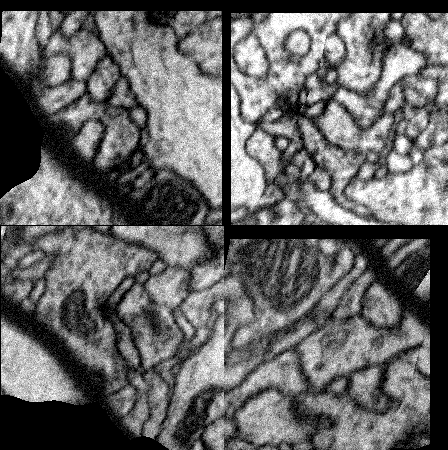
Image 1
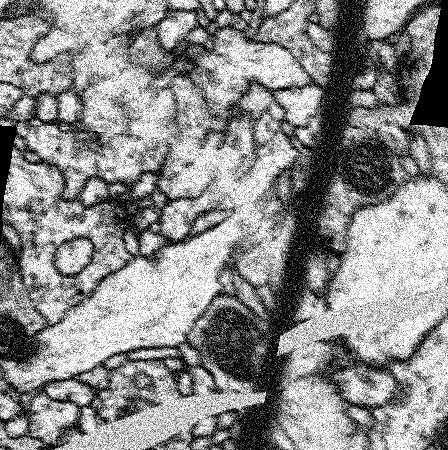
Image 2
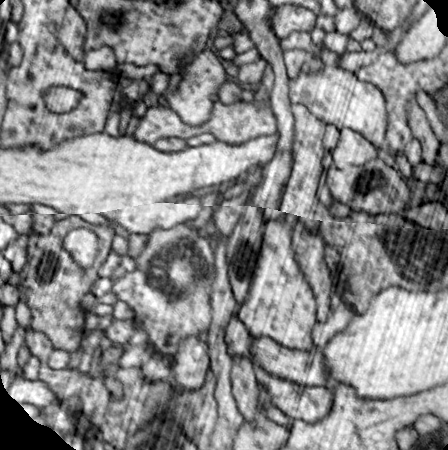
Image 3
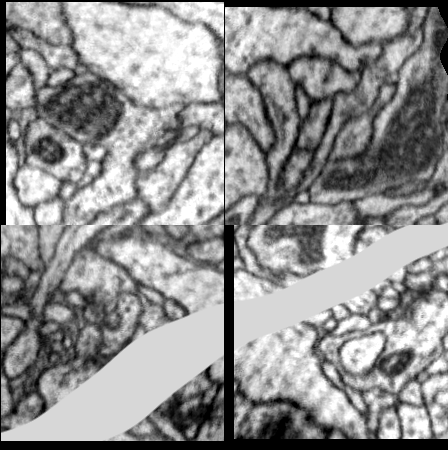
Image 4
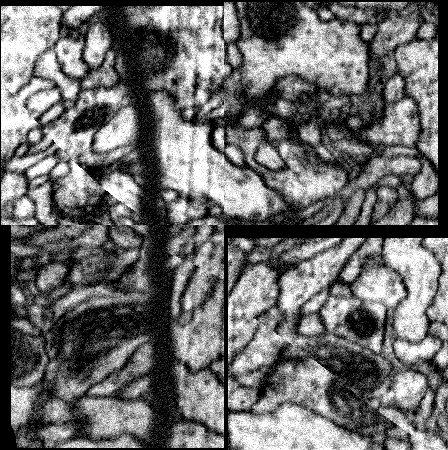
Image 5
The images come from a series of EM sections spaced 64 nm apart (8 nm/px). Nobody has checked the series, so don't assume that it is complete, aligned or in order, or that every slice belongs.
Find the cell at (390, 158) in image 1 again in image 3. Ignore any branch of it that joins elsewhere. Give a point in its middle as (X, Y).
(249, 74)

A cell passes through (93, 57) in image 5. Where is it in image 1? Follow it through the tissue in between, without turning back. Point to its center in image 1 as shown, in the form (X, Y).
(101, 83)

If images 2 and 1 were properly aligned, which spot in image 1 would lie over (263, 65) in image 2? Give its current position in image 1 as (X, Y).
(210, 255)

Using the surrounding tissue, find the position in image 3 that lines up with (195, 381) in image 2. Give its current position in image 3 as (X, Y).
(119, 265)

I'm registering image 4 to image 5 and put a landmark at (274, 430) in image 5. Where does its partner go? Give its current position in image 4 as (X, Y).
(170, 82)

